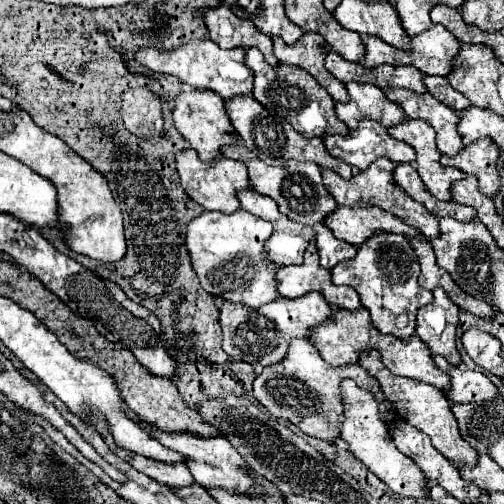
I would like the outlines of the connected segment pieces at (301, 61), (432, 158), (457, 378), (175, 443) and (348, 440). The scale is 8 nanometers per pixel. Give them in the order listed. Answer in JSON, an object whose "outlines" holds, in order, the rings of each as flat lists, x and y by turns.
{"outlines":[[[306,31,296,45,286,45,280,37,272,37,274,55,280,63,298,65,306,69,330,95,334,101,348,101,348,93,342,81,336,81,332,73,324,67,324,57,330,53,328,43,320,33]],[[404,119,400,125,392,125,388,133,394,139,400,139,414,147,416,151,416,171,424,181,428,193,432,193,440,201,450,201,450,185,464,177,460,169,442,167,440,165,440,151,434,143,434,129,426,121]],[[434,355,432,357,436,367,444,373,450,375,452,383,450,389,446,391,446,399,454,403,482,403,486,399,496,397,496,387,494,383,482,373,482,371,472,371,460,365,450,365,444,357]],[[142,423,142,427,152,433,162,445,166,445,172,451,178,451,182,455,186,455,186,465,194,477,194,481,198,485,202,485,204,489,224,489,224,491,236,491,248,497,262,497,266,493,266,489,262,485,256,483,258,473,254,469,250,469,250,465,244,463,244,457,240,457,240,453,236,453,236,449,232,449,230,441,224,437,212,437,212,439,202,439,196,437,192,433,160,433,156,427]],[[344,379,340,387,342,387,342,405,344,405,344,423,340,427,340,439,348,445,348,451,358,461,362,461,374,475,378,475,378,479,382,479,392,491,404,497,424,499,428,493,426,477,410,457,406,457,394,447,386,423,380,419,376,397,366,389,360,389,352,379]]]}

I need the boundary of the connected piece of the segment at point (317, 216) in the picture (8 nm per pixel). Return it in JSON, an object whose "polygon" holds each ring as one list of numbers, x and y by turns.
{"polygon":[[240,139,232,145,228,145,228,147,222,147,220,151,222,151,224,157,242,161,248,169,252,189,256,189,262,195,272,197,286,217,290,217,294,221,300,221,304,225,312,225,312,223,324,221,324,217,336,209,334,197,322,185,322,169,316,163,310,163,310,161,300,163,300,161,292,159,284,167,268,167]]}

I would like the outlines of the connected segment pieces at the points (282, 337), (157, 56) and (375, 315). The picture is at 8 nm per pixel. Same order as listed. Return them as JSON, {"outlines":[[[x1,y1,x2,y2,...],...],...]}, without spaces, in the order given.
{"outlines":[[[306,293,304,297,296,299,278,297,260,309,248,309,248,305,224,301,220,307,220,327,224,331,222,349,232,359,246,361,256,367,266,367,284,359,292,337,308,337,308,327,322,323,326,317,330,317,330,313,332,309,320,293]],[[192,39,176,49,156,49,156,47,140,47,136,51,136,61,150,71,173,75,182,83,192,85,194,89,210,89,218,93,222,99,234,95,248,95,252,93,252,71,244,63,244,49,220,49,210,39]],[[376,231,362,245,354,259,348,259,332,269,332,283,350,285,358,291,362,305,370,311,372,325,382,333,392,333,408,339,416,329,416,311,432,303,432,293,418,287,420,263,410,247,410,241,396,233]]]}

